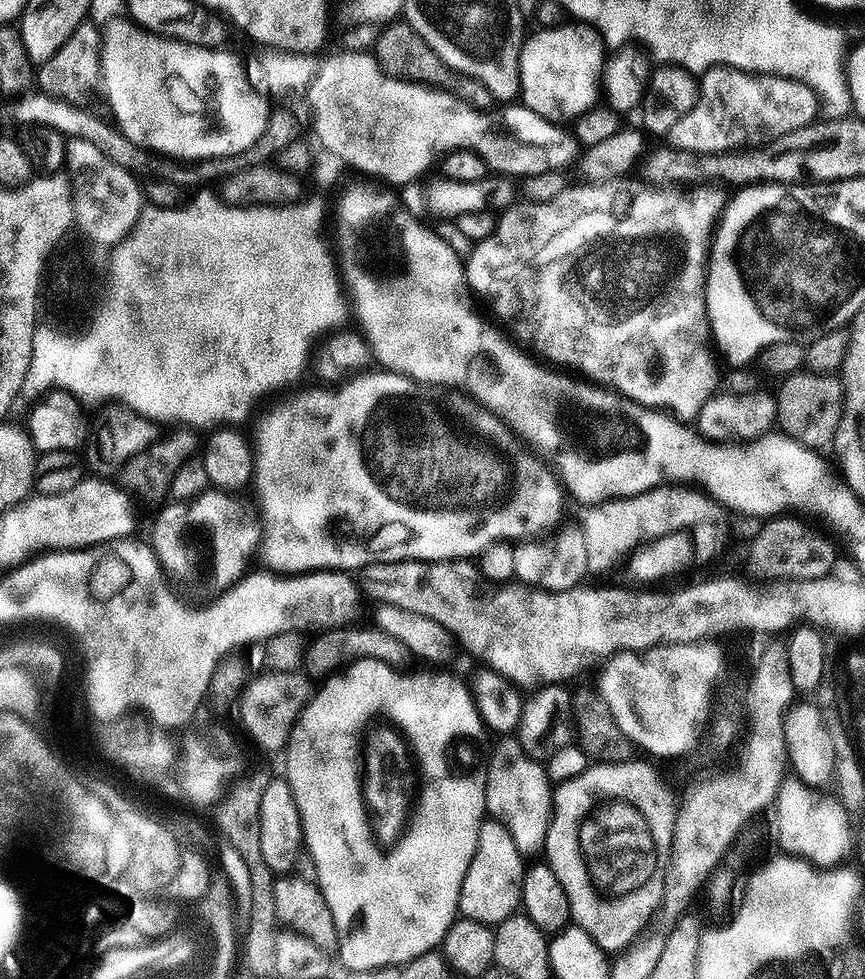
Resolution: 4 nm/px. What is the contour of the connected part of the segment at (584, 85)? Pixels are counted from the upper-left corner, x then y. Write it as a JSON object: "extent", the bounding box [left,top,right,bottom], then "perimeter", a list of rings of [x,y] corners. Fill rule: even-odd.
{"extent":[519,26,602,122],"perimeter":[[[587,26],[568,27],[543,29],[540,35],[544,36],[529,35],[520,49],[519,99],[523,107],[553,122],[575,122],[585,112],[597,107],[598,102],[592,99],[592,92],[599,93],[602,88],[602,73],[596,68],[596,34]]]}

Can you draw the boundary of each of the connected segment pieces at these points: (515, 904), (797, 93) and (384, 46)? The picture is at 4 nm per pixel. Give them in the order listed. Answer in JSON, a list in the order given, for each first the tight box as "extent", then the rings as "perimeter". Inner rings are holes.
[{"extent":[459,818,526,926],"perimeter":[[[495,818],[480,825],[476,853],[462,882],[459,915],[489,926],[501,924],[521,907],[526,860],[514,842],[510,830]]]},{"extent":[667,68,818,154],"perimeter":[[[709,68],[698,80],[698,95],[696,105],[668,131],[667,139],[676,146],[694,146],[700,154],[728,154],[733,150],[743,150],[755,145],[757,141],[776,140],[780,136],[790,134],[799,128],[805,128],[813,123],[818,116],[818,97],[811,88],[802,82],[791,80],[785,76],[766,76],[742,72],[739,68]]]},{"extent":[372,20,496,111],"perimeter":[[[396,20],[389,23],[385,28],[379,33],[378,39],[372,47],[372,55],[379,62],[379,68],[388,77],[449,92],[458,97],[460,101],[464,101],[472,108],[480,111],[491,111],[493,109],[496,101],[489,94],[489,91],[476,79],[446,67],[438,56],[426,46],[426,42],[423,42],[421,36],[407,24],[407,21]]]}]

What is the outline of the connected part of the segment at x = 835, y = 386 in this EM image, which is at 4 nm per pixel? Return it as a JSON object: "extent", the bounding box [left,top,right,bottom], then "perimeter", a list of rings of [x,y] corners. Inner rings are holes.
{"extent":[774,370,844,450],"perimeter":[[[799,370],[783,377],[779,381],[779,384],[780,389],[775,389],[774,392],[776,398],[776,424],[779,431],[808,448],[824,450],[825,447],[827,449],[836,436],[838,422],[844,409],[844,385],[839,375],[827,372]]]}

